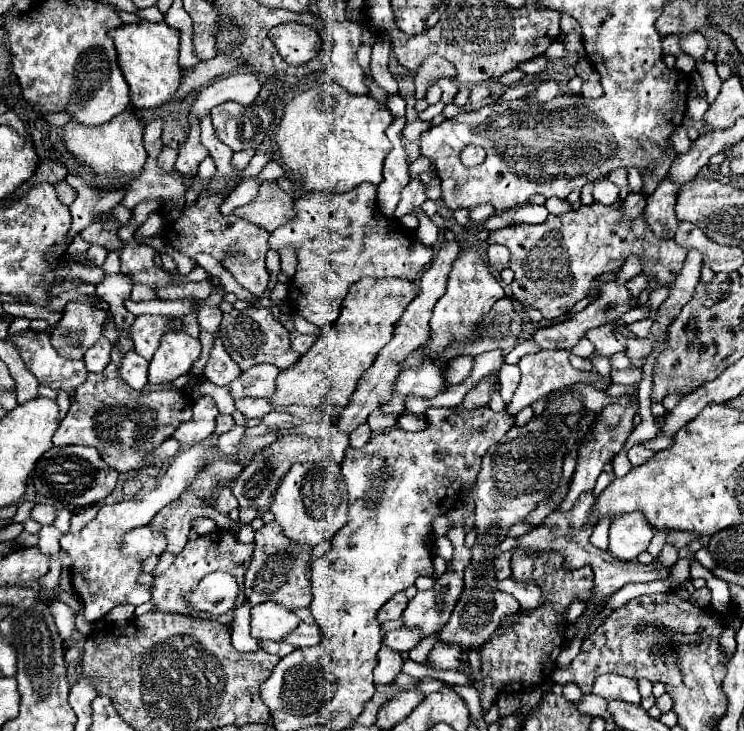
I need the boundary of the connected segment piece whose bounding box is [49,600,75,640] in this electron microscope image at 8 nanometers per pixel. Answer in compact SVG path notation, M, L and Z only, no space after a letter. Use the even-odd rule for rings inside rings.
M57 600L51 602L49 606L51 606L51 610L53 610L53 618L55 618L55 622L57 622L57 630L59 630L61 638L67 640L67 638L71 636L73 628L75 628L75 616L73 616L71 608L69 608L67 604L63 604L63 602L57 602Z

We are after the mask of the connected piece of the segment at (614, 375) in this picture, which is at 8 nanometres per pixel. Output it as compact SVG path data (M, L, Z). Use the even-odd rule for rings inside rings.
M635 370L635 372L611 372L611 380L619 382L619 384L633 384L639 382L643 378L643 370Z

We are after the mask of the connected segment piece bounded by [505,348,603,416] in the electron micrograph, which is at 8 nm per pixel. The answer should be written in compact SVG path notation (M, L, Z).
M555 348L555 350L539 350L535 354L525 354L519 362L519 368L521 370L521 382L513 394L513 400L507 404L507 412L509 414L517 414L521 408L529 406L531 402L539 400L541 396L547 396L551 392L557 392L557 390L563 390L563 388L571 388L579 382L585 382L588 385L594 385L597 381L602 381L603 377L598 373L582 372L575 370L571 364L569 364L569 354L571 350L563 350L563 348Z

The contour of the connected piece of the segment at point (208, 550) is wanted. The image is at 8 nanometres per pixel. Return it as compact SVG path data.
M215 530L211 534L199 536L197 540L189 540L187 546L177 554L175 562L165 572L161 572L153 582L153 598L151 600L155 604L155 610L183 612L185 615L196 615L200 618L209 617L209 614L196 612L189 604L185 604L185 594L193 592L197 582L215 570L223 570L223 572L233 574L237 578L237 584L243 588L243 576L251 564L253 548L255 548L253 542L249 542L249 544L239 542L231 530Z

